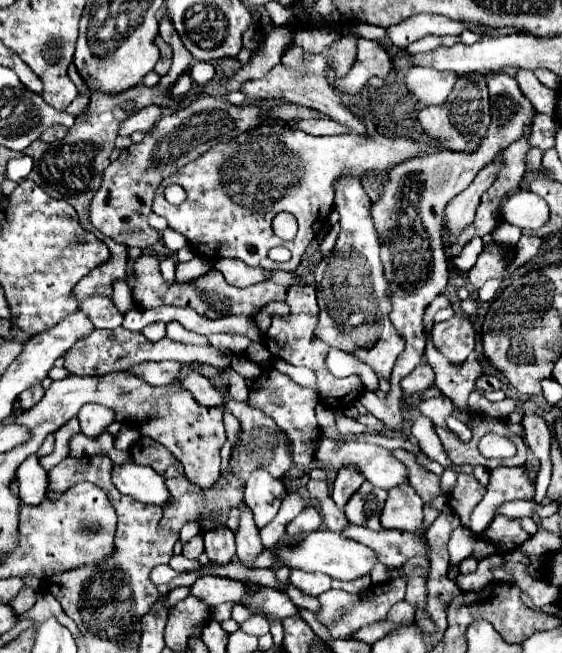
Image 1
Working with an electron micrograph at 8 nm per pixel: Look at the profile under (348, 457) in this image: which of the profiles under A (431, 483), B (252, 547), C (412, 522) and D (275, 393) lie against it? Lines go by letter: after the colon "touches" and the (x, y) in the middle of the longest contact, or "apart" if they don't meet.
A: touches (400, 462)
B: apart
C: touches (396, 485)
D: touches (316, 447)

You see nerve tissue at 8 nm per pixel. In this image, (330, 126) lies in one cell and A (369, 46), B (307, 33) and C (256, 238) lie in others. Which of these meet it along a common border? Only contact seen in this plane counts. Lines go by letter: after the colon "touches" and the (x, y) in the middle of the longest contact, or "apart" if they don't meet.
A: apart
B: touches (339, 123)
C: touches (317, 136)

